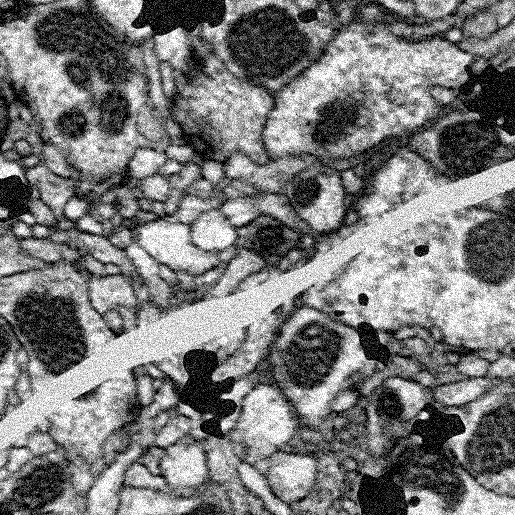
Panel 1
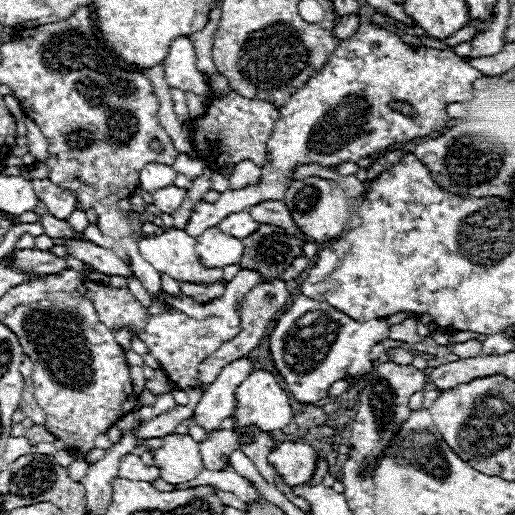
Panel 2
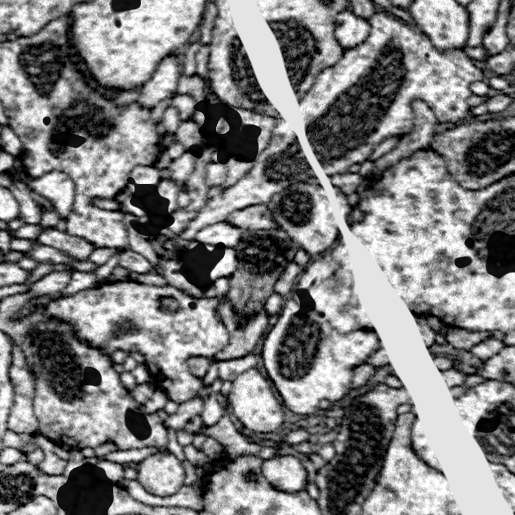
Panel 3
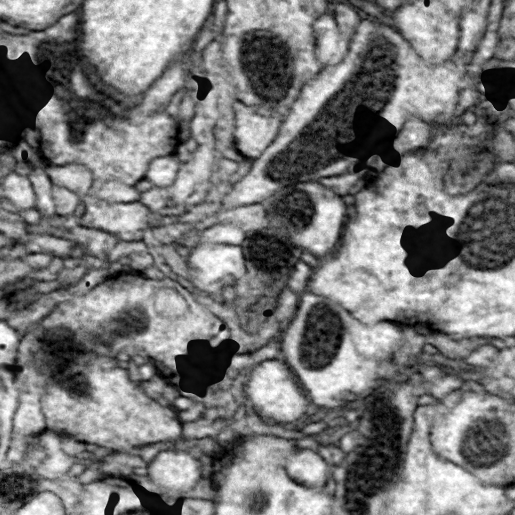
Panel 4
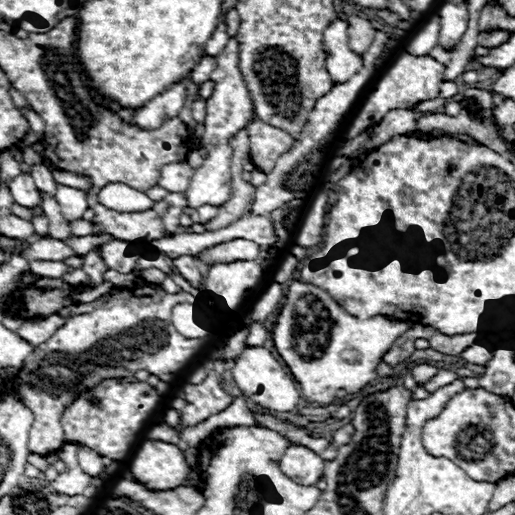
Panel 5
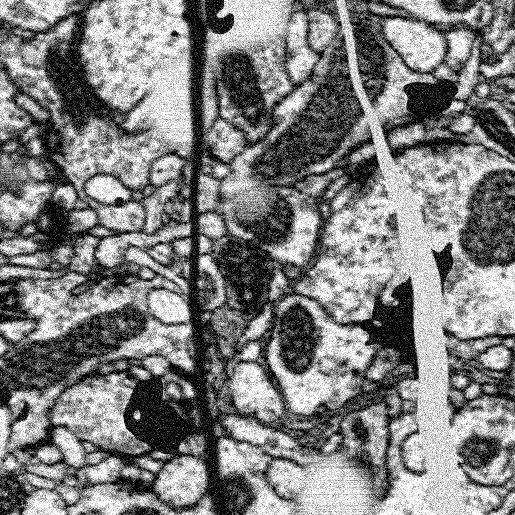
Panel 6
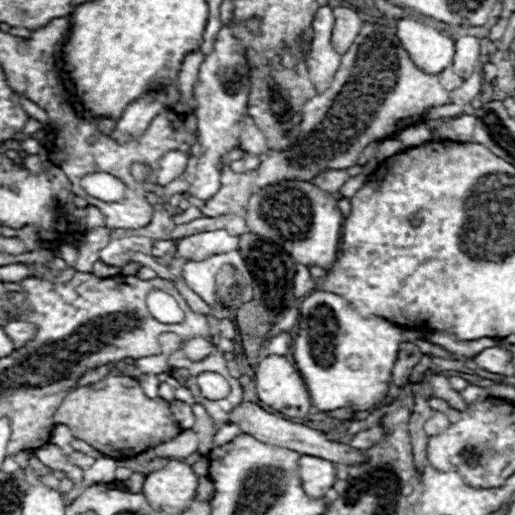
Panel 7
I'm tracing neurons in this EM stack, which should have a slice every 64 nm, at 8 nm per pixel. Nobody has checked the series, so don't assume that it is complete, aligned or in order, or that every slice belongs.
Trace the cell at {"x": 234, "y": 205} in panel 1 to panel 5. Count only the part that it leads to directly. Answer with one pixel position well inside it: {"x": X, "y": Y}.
{"x": 240, "y": 249}

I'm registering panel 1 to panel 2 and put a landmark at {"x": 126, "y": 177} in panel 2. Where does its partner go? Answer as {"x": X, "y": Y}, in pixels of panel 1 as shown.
{"x": 118, "y": 162}

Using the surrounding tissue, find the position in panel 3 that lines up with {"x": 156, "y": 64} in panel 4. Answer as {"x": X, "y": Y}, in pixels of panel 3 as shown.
{"x": 146, "y": 69}

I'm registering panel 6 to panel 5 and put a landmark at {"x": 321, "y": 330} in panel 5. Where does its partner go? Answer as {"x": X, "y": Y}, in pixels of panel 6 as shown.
{"x": 305, "y": 341}

